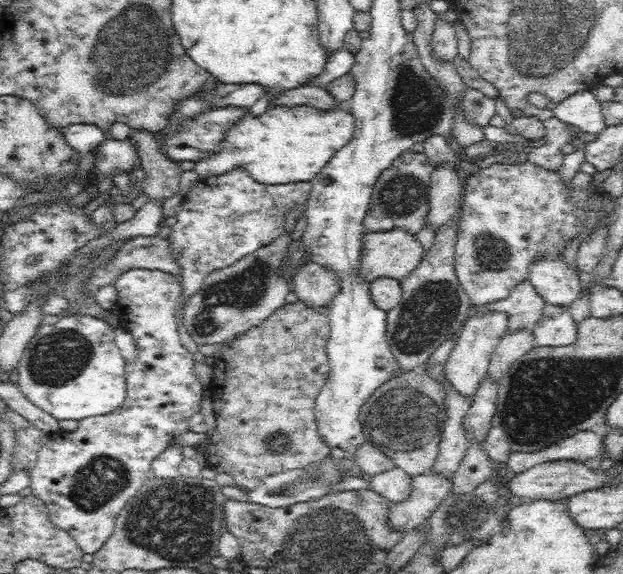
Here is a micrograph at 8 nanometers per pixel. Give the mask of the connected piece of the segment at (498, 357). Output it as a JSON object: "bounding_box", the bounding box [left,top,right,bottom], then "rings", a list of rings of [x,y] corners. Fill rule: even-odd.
{"bounding_box":[486,329,537,383],"rings":[[[521,329],[506,335],[496,350],[492,353],[492,359],[486,378],[499,383],[500,379],[509,371],[510,365],[522,358],[528,351],[536,348],[537,344],[531,329]]]}

